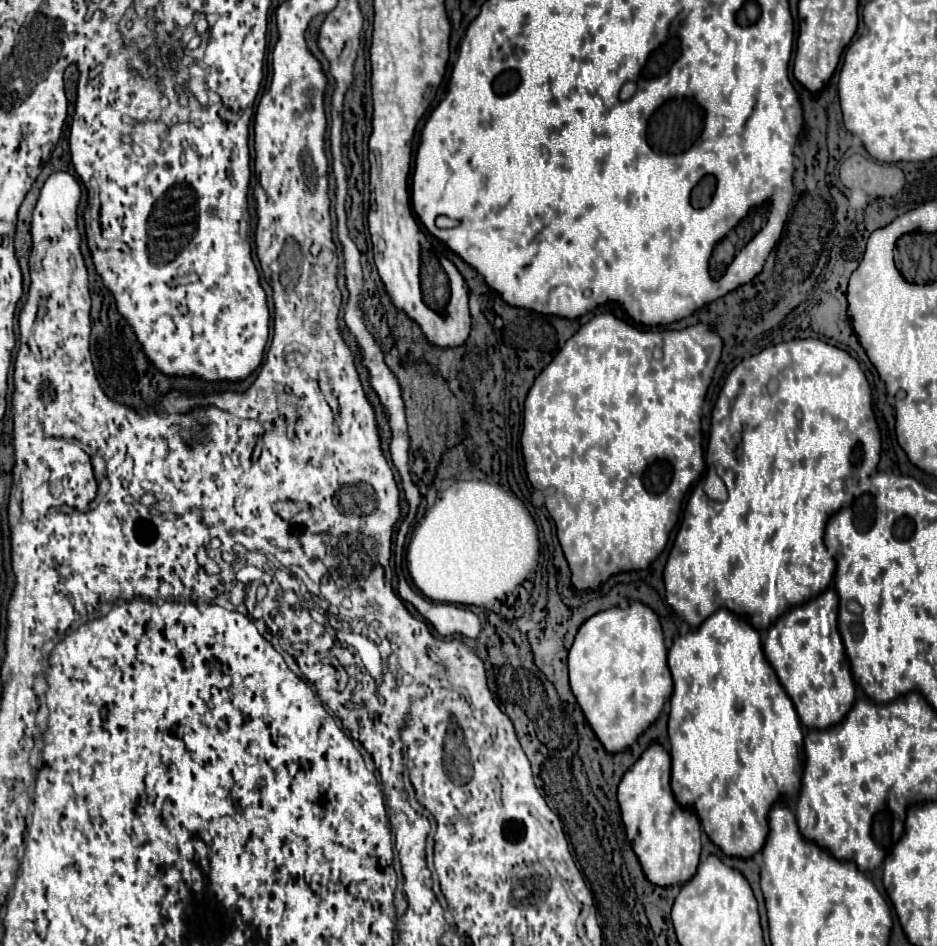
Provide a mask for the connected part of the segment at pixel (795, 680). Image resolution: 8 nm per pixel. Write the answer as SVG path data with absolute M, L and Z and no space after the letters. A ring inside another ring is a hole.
M833 589L823 591L815 599L809 599L807 603L789 609L783 617L777 619L773 627L769 627L765 635L765 657L775 669L785 693L793 701L797 715L805 729L825 729L833 727L833 723L839 723L845 717L845 711L853 707L855 703L855 683L849 671L849 659L845 655L845 647L841 641L841 635L837 631L837 593Z

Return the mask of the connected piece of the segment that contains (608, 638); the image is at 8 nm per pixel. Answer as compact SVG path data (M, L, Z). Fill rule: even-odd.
M633 603L627 609L607 609L589 617L569 649L569 685L585 721L607 753L617 755L635 745L673 693L657 615L641 603Z

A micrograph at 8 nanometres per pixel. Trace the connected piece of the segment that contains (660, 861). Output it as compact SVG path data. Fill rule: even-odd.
M651 745L641 759L623 775L619 783L619 809L631 843L645 877L659 887L681 885L695 875L701 853L701 827L693 811L681 809L669 787L669 753L661 745Z

